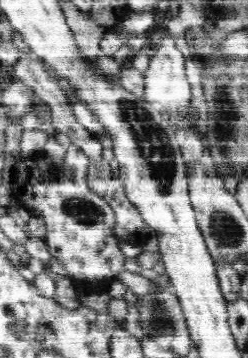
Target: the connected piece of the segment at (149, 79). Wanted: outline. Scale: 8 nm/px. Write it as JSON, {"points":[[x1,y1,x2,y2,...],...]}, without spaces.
{"points":[[163,29,161,45,145,73,144,99,158,105,163,112,183,109,192,97,184,67,185,55,179,51,171,33]]}

